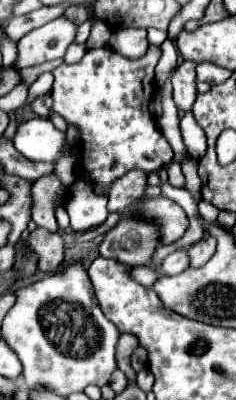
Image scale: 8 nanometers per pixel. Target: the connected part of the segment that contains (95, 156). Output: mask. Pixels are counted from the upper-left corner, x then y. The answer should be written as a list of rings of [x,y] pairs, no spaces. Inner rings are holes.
[[[104,46],[88,50],[76,64],[62,64],[54,70],[52,110],[66,122],[80,126],[84,144],[80,174],[104,186],[104,194],[112,180],[130,170],[152,172],[172,162],[174,152],[148,110],[150,98],[156,92],[154,68],[160,56],[160,46],[148,46],[148,52],[136,60],[124,58],[110,46]]]

